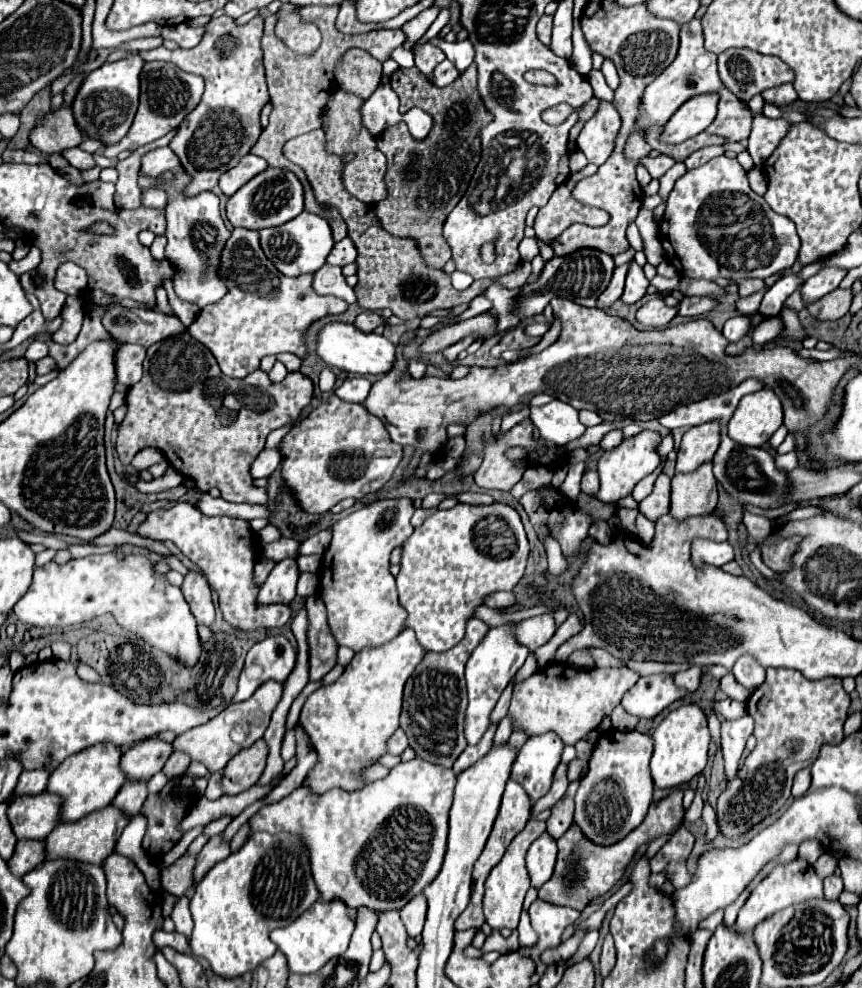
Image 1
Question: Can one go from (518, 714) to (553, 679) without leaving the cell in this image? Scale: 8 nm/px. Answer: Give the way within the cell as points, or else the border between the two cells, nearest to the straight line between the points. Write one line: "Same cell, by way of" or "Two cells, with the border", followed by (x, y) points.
Same cell, by way of (535, 699)

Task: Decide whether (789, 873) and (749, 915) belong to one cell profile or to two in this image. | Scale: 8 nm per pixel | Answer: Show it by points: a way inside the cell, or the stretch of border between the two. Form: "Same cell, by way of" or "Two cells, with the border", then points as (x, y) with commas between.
Same cell, by way of (772, 895), (760, 913)

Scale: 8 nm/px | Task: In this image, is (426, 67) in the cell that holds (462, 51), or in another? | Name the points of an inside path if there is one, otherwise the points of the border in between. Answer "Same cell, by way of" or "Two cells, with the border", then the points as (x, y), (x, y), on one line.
Two cells, with the border (428, 43), (437, 46), (439, 49), (442, 49), (444, 51), (444, 54), (446, 55), (446, 59)

